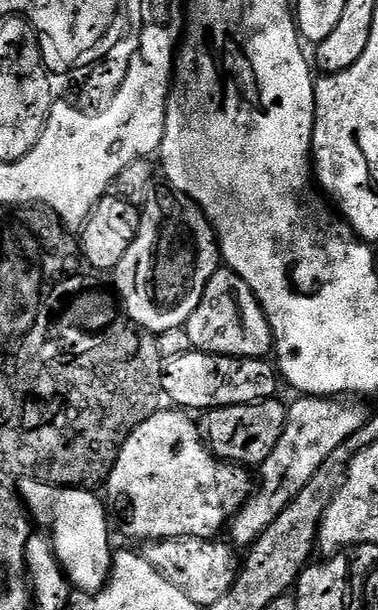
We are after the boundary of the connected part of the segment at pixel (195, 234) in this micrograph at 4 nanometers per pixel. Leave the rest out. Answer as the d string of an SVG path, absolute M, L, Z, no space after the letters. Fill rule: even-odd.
M167 188L158 189L149 192L139 206L140 226L136 238L130 243L126 255L116 264L114 270L117 289L115 292L122 302L127 320L157 335L170 331L171 328L187 326L190 315L194 315L206 291L206 283L210 283L210 279L222 265L220 242L216 240L216 231L207 217L195 204L181 199L175 192Z

